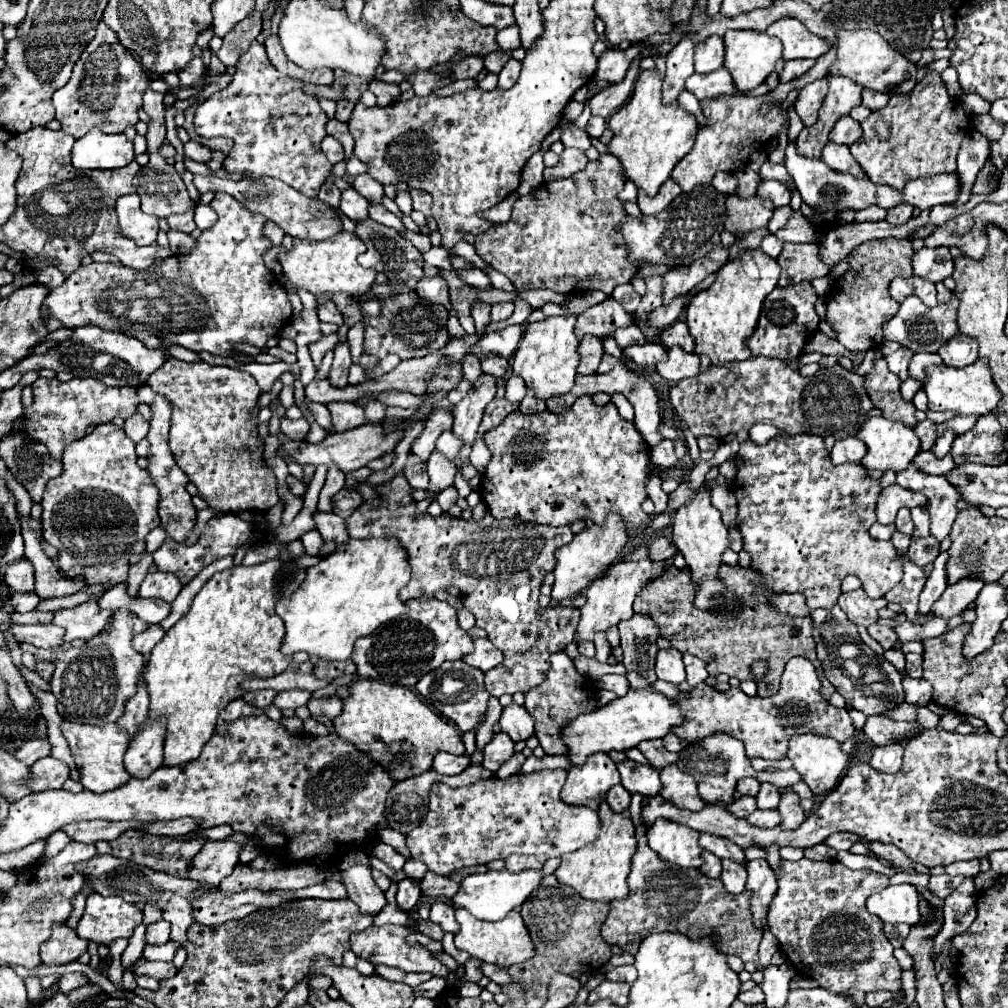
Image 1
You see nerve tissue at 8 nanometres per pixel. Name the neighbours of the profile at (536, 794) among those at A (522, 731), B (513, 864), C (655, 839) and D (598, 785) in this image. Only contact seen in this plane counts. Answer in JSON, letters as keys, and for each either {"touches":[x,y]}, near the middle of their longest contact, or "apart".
{"A":"apart","B":{"touches":[525,854]},"C":"apart","D":{"touches":[567,802]}}

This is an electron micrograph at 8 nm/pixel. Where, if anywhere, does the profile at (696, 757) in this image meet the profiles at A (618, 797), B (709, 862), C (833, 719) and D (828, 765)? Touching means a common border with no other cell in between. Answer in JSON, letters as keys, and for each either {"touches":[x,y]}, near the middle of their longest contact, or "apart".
{"A":"apart","B":"apart","C":{"touches":[730,736]},"D":{"touches":[798,774]}}

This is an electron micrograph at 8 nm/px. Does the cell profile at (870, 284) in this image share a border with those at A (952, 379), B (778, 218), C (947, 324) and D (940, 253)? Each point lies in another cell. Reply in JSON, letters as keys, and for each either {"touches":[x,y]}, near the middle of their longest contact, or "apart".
{"A":"apart","B":"apart","C":{"touches":[889,320]},"D":{"touches":[911,264]}}

